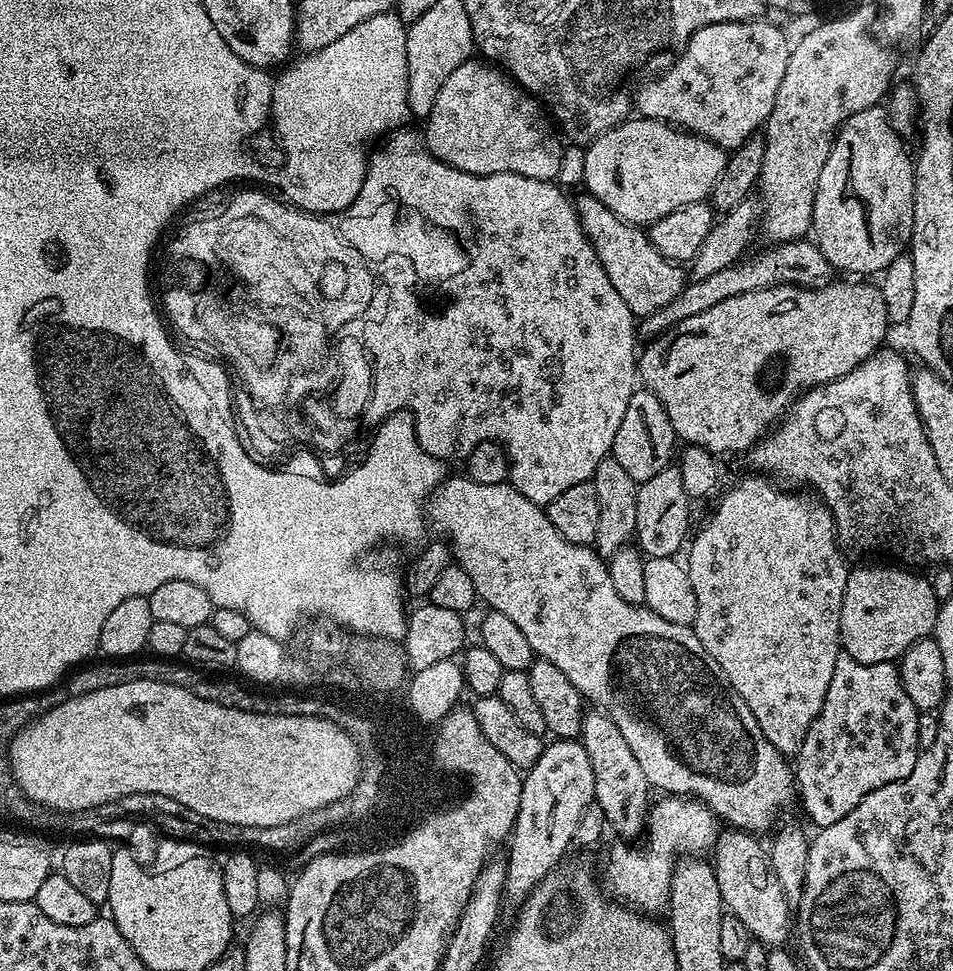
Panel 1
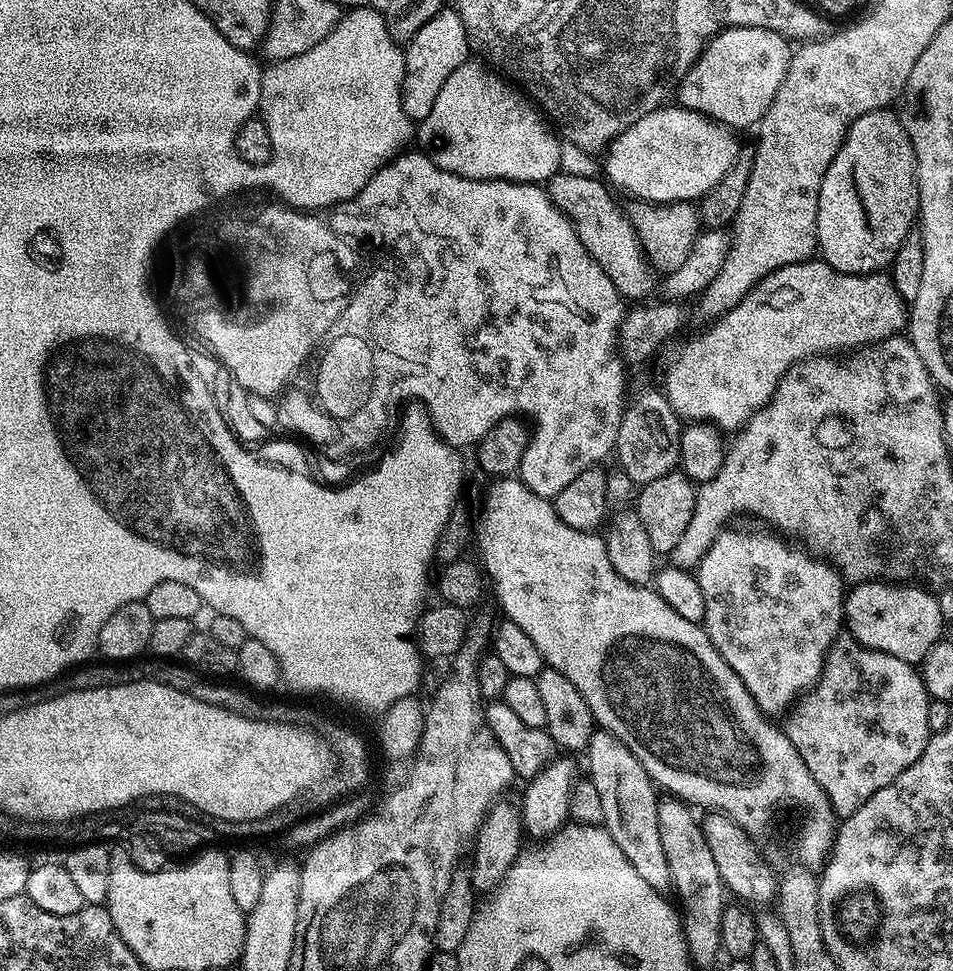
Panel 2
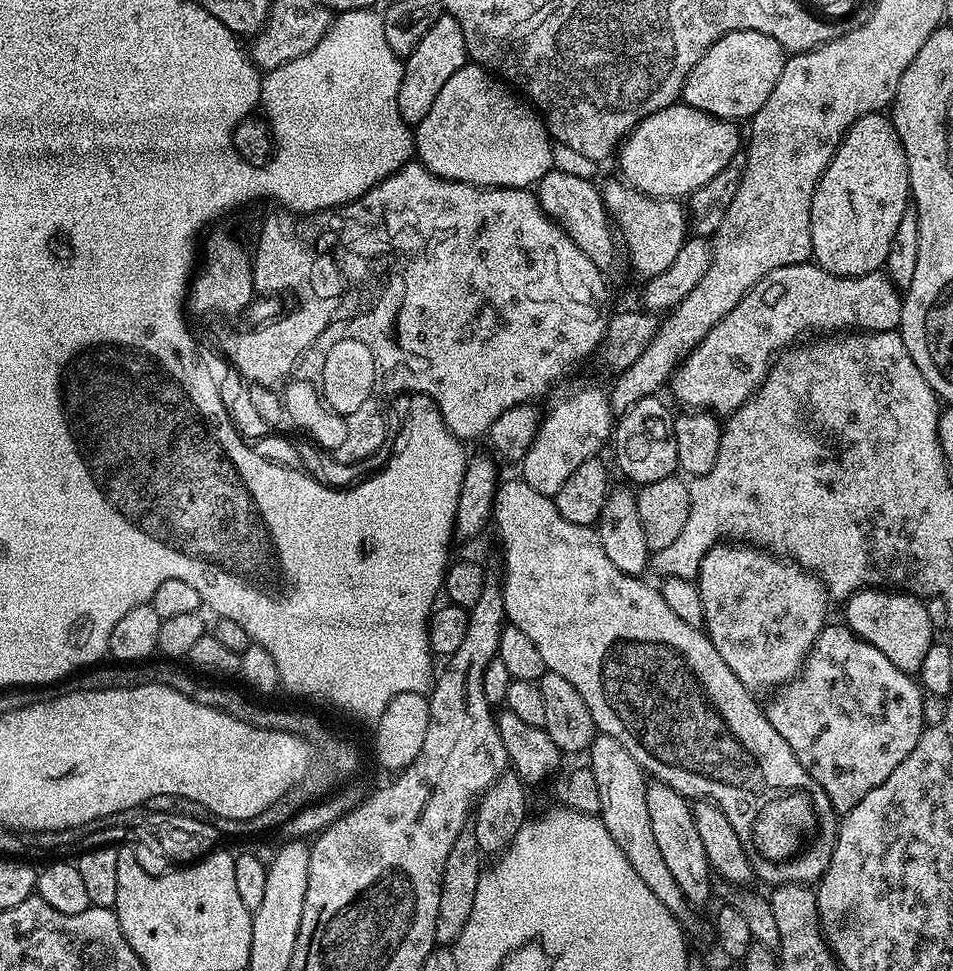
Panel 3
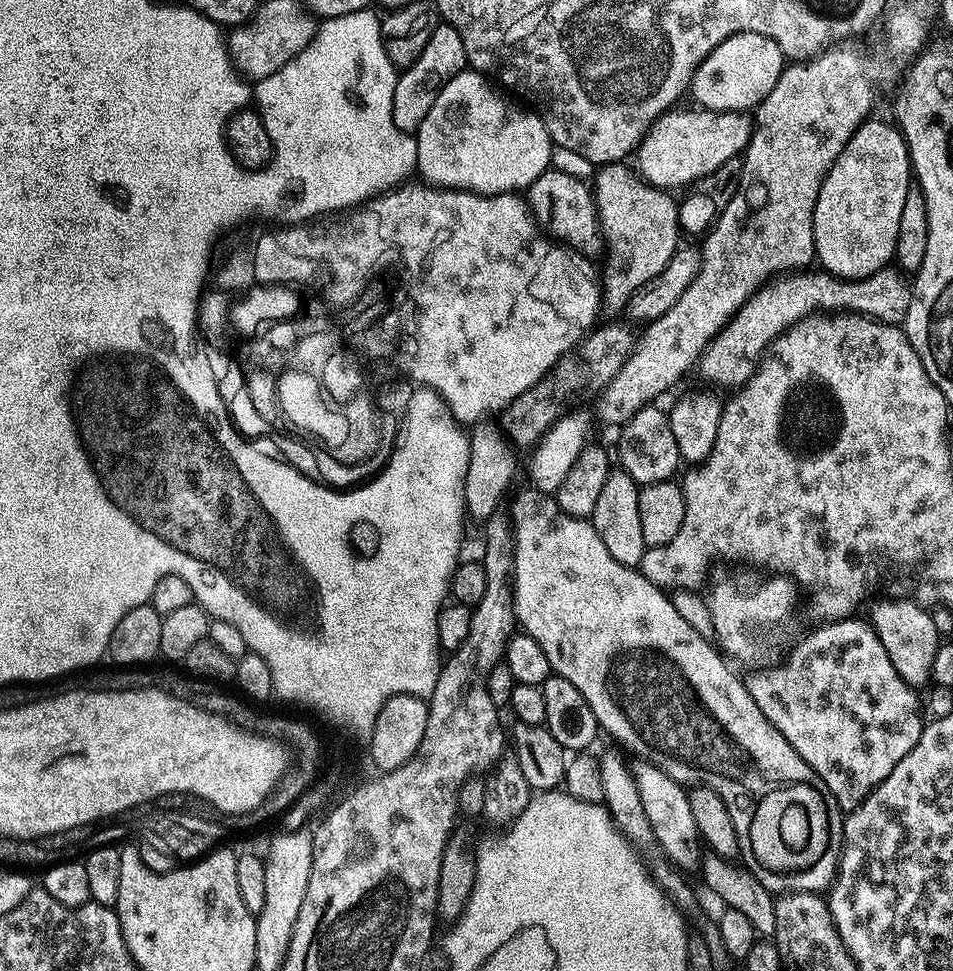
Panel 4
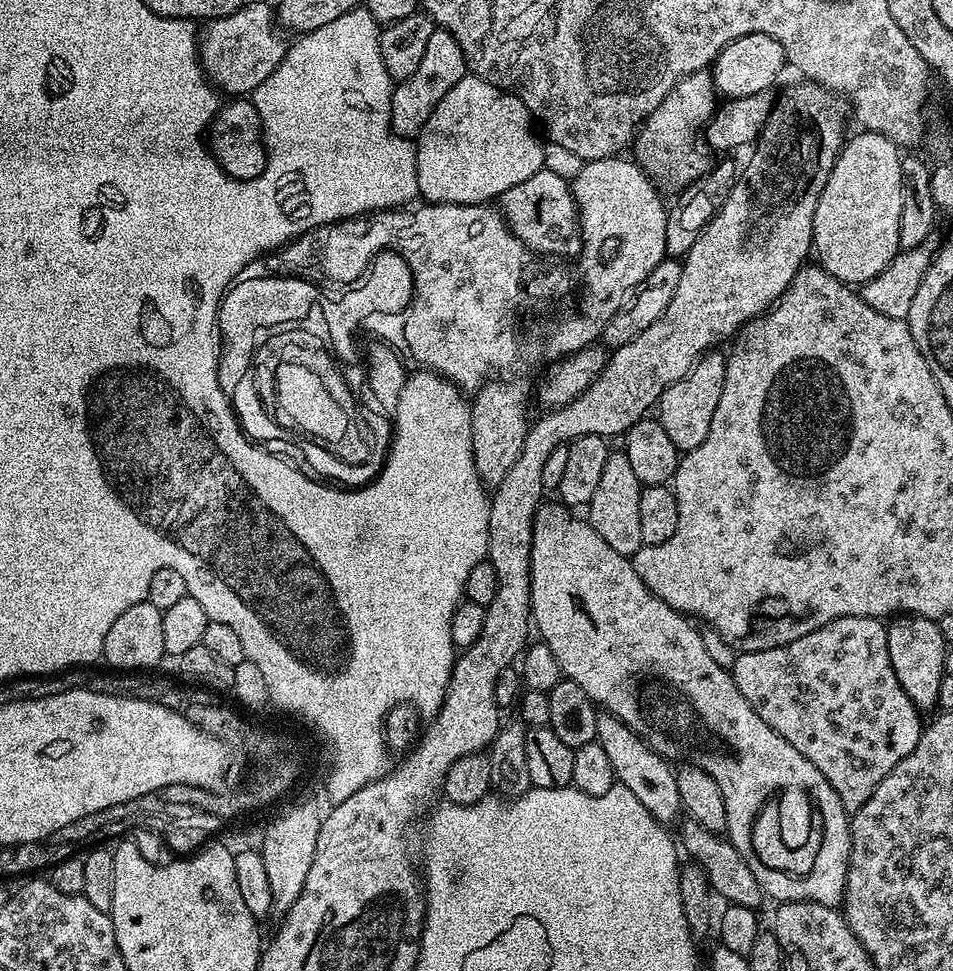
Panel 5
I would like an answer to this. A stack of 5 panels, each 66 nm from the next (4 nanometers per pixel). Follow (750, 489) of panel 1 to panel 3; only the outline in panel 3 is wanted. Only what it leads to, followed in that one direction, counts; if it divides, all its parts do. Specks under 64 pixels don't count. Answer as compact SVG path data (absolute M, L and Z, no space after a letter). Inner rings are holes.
M740 542L716 544L702 560L698 587L708 639L722 662L726 662L737 678L749 686L787 685L801 671L806 657L816 647L816 641L829 623L830 593L824 581L804 571L799 564L755 546L745 546Z

